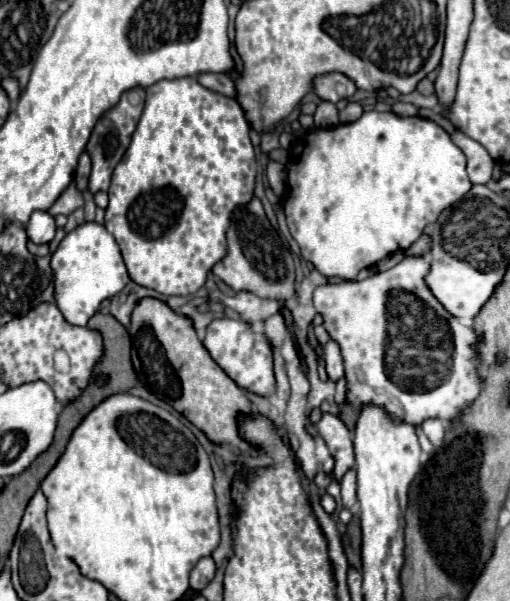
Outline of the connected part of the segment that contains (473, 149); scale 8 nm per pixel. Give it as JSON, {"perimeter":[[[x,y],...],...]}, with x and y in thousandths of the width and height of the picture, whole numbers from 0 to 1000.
{"perimeter":[[[902,216],[886,220],[882,226],[886,226],[886,236],[918,263],[918,296],[925,300],[925,306],[953,306],[965,296],[965,280],[969,280],[969,266],[953,253],[953,246],[945,240],[937,240],[933,233],[918,230]]]}

